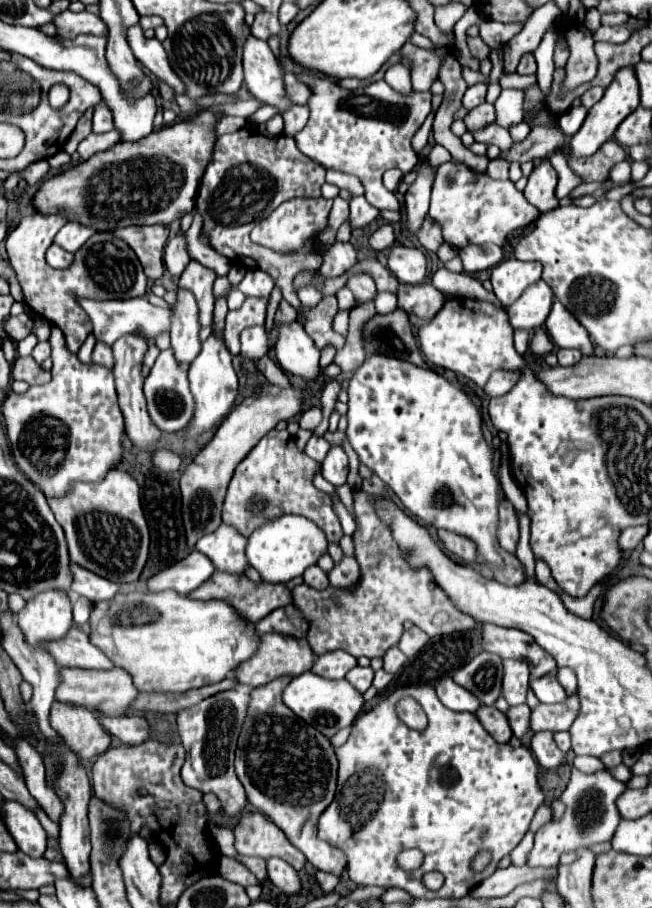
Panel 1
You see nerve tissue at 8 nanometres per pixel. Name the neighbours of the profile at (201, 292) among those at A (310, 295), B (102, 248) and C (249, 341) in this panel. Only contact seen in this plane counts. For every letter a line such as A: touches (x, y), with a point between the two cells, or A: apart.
A: apart
B: apart
C: apart

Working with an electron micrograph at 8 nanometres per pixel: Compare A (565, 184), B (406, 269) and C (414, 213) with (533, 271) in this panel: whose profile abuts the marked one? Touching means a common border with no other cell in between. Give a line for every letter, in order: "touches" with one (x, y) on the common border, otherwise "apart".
A: apart
B: apart
C: apart

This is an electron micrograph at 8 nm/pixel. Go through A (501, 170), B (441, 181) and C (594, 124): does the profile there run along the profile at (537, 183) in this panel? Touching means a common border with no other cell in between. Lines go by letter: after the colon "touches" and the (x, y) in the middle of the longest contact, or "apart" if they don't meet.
A: apart
B: touches (531, 203)
C: apart

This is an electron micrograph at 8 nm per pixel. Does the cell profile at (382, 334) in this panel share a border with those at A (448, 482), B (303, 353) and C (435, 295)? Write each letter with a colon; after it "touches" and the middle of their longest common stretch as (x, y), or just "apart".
A: touches (400, 359)
B: apart
C: touches (403, 311)

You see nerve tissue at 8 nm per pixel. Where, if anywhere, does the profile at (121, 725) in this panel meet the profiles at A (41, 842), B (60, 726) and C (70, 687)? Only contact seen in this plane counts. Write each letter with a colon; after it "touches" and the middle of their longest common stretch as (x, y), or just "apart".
A: apart
B: touches (103, 726)
C: touches (111, 715)

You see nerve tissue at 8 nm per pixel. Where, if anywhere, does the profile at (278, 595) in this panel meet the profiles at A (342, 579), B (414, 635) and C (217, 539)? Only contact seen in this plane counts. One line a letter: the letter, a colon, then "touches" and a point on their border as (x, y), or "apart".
A: apart
B: apart
C: touches (229, 572)

